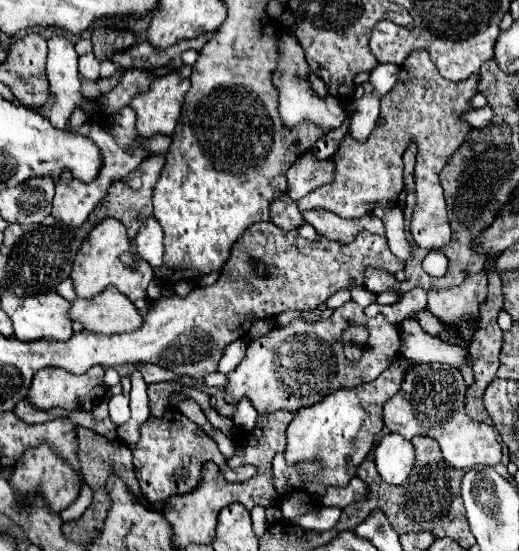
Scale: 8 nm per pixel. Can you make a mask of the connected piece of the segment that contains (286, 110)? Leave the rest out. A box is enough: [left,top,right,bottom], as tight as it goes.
[274,30,346,132]

